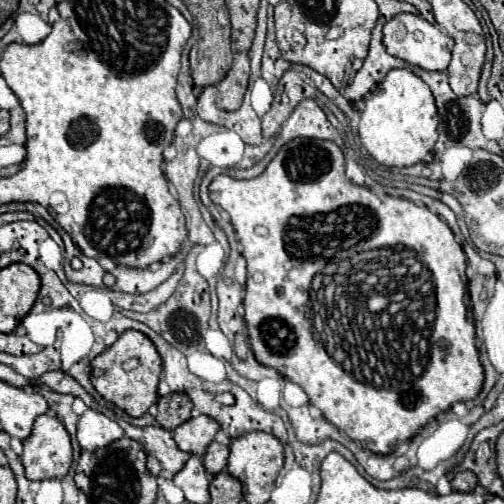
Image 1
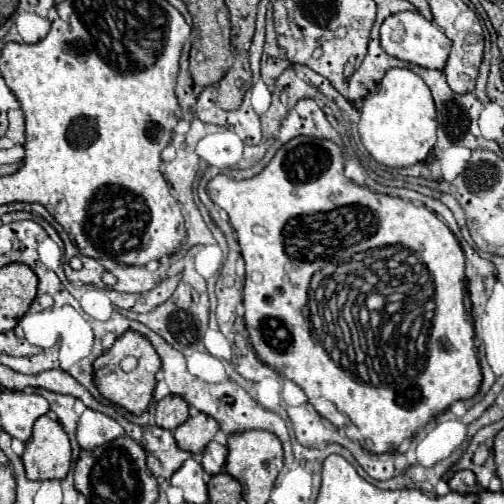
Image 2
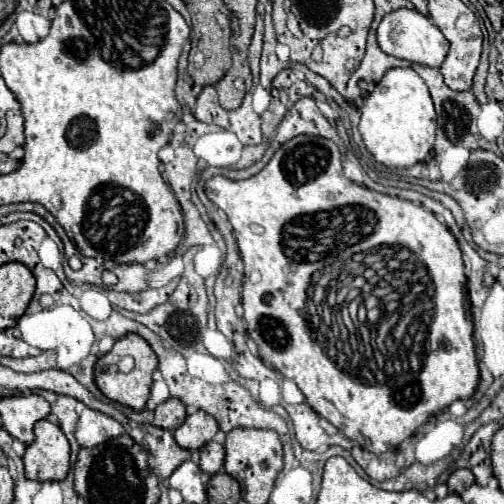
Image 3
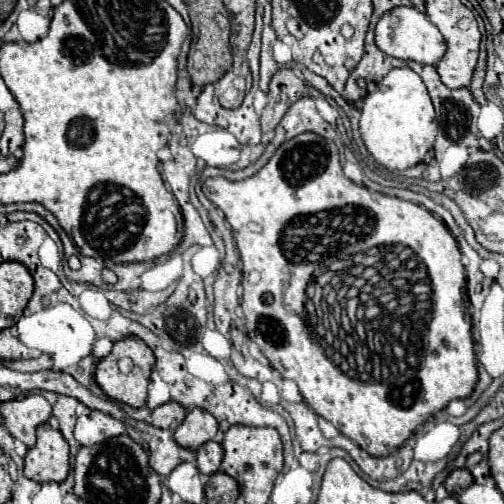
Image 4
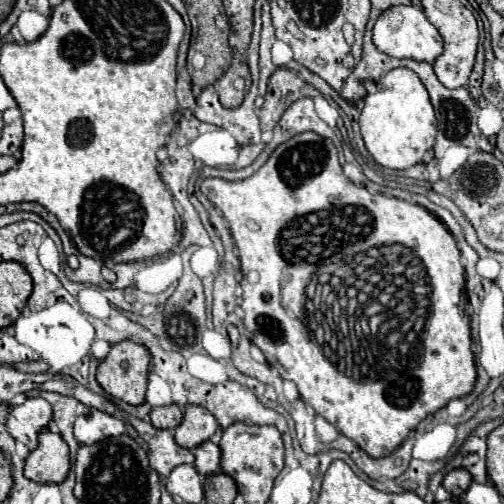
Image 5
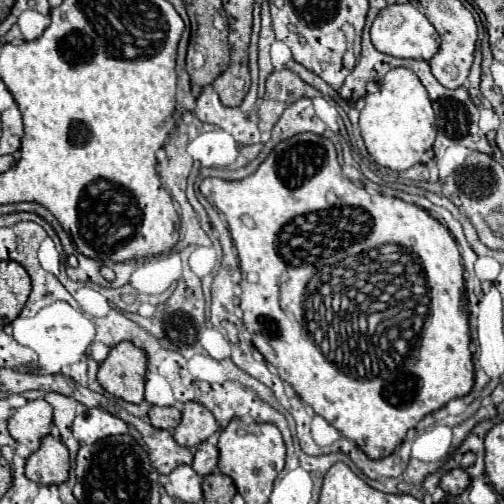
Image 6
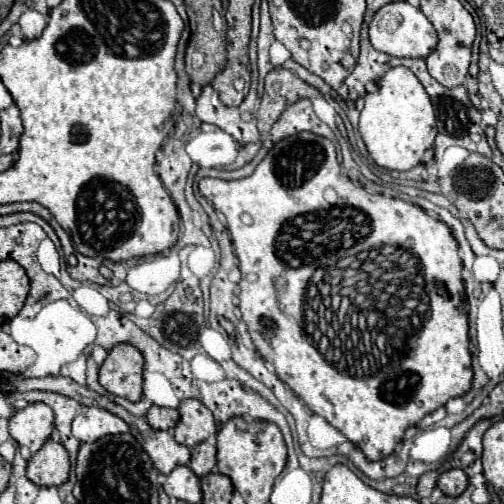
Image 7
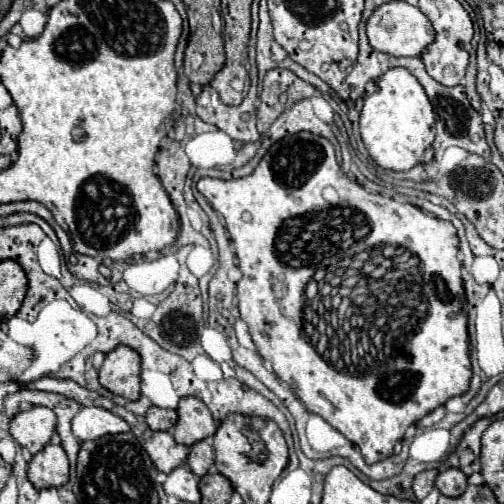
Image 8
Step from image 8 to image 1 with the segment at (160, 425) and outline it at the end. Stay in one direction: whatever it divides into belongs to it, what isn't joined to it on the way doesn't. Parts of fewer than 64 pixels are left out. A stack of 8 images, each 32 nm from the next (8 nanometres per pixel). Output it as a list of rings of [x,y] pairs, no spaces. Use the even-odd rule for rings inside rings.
[[[174,392],[174,394],[162,396],[158,400],[158,418],[156,418],[156,422],[166,430],[174,430],[176,426],[190,420],[192,408],[194,408],[192,402],[184,394]]]

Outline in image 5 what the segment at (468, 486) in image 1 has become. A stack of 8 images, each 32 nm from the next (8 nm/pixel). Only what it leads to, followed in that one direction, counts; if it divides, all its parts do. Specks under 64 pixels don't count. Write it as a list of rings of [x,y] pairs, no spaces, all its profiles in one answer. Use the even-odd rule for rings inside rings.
[[[458,468],[458,470],[448,472],[446,478],[444,478],[444,482],[442,482],[442,486],[444,486],[454,498],[458,498],[470,484],[472,484],[472,476],[470,476],[470,472],[464,470],[464,468]]]

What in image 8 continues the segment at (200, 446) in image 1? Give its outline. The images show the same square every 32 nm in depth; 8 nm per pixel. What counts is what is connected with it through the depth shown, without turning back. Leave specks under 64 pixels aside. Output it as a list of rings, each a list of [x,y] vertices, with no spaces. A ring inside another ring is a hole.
[[[194,396],[182,398],[178,406],[178,422],[174,426],[174,440],[184,446],[194,446],[214,432],[214,418],[208,412],[206,404]]]

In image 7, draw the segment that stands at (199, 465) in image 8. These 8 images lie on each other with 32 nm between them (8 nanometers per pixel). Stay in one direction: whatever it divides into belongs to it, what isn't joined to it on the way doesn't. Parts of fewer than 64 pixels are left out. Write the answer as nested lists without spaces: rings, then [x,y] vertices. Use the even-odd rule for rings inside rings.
[[[200,442],[192,448],[192,462],[190,468],[198,476],[206,476],[214,470],[216,466],[216,448],[210,442]]]

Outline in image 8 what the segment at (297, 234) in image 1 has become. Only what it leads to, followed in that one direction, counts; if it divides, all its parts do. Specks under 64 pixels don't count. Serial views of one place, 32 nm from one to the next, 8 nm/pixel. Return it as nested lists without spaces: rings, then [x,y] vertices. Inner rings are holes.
[[[298,132],[272,144],[272,148],[266,152],[266,156],[260,160],[260,164],[250,176],[238,180],[202,178],[198,182],[198,190],[226,220],[226,228],[240,260],[238,266],[242,270],[242,278],[238,282],[240,316],[248,324],[248,332],[252,336],[252,342],[256,344],[256,350],[262,357],[266,370],[274,372],[282,382],[286,382],[310,412],[322,416],[330,426],[340,430],[352,444],[356,444],[368,464],[388,458],[394,450],[394,444],[404,438],[408,426],[416,424],[422,416],[442,406],[448,398],[462,396],[468,390],[472,378],[468,352],[468,318],[464,310],[464,284],[460,276],[462,264],[458,260],[458,236],[450,222],[428,216],[410,202],[398,202],[382,194],[370,194],[358,182],[350,182],[350,178],[336,162],[332,142],[312,132]],[[310,280],[316,280],[318,284],[318,294],[312,300],[308,300],[304,294],[304,288]]]

